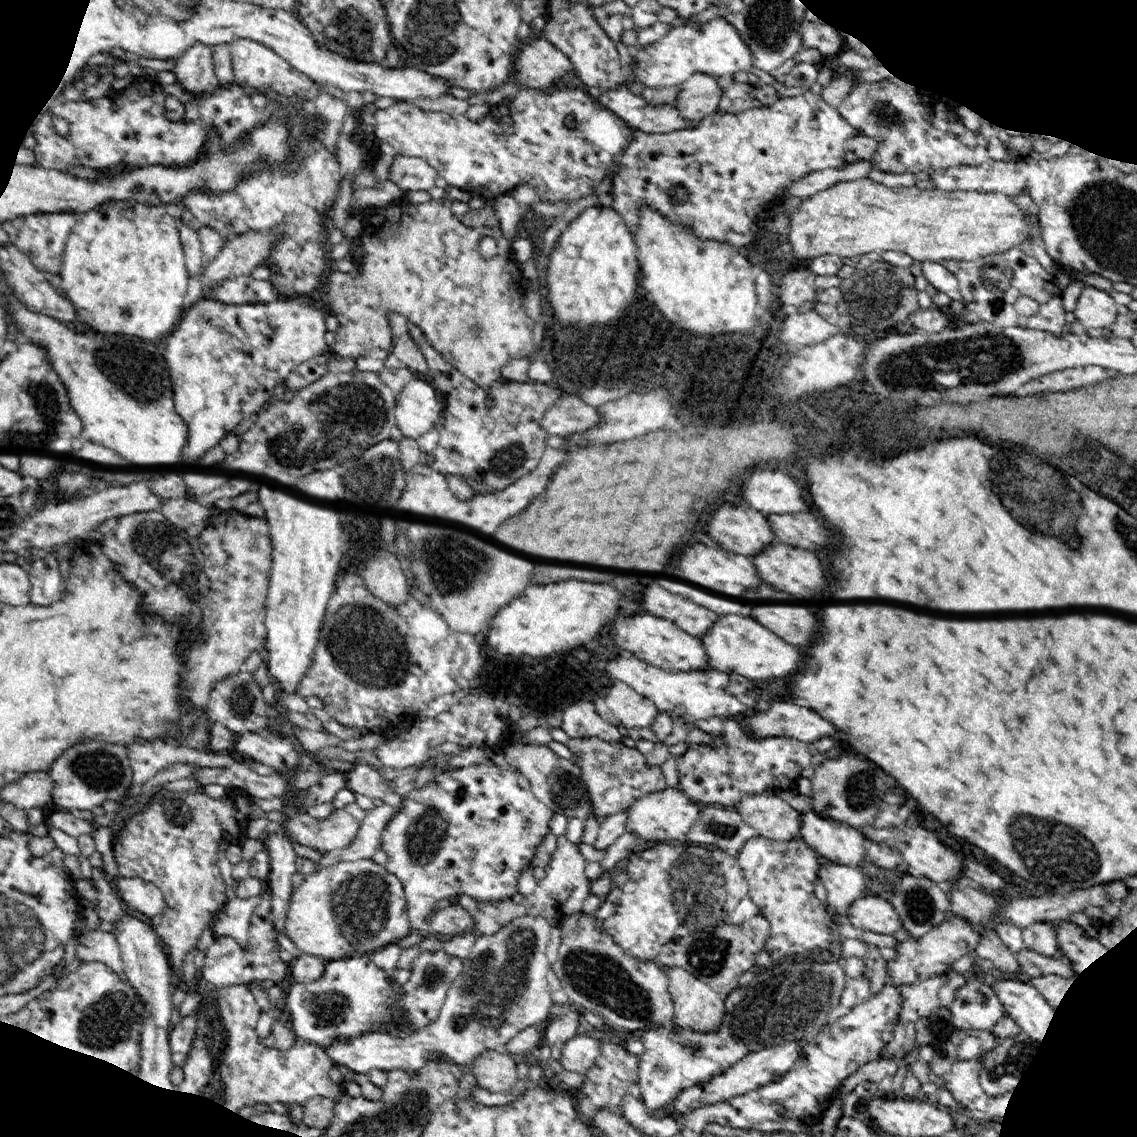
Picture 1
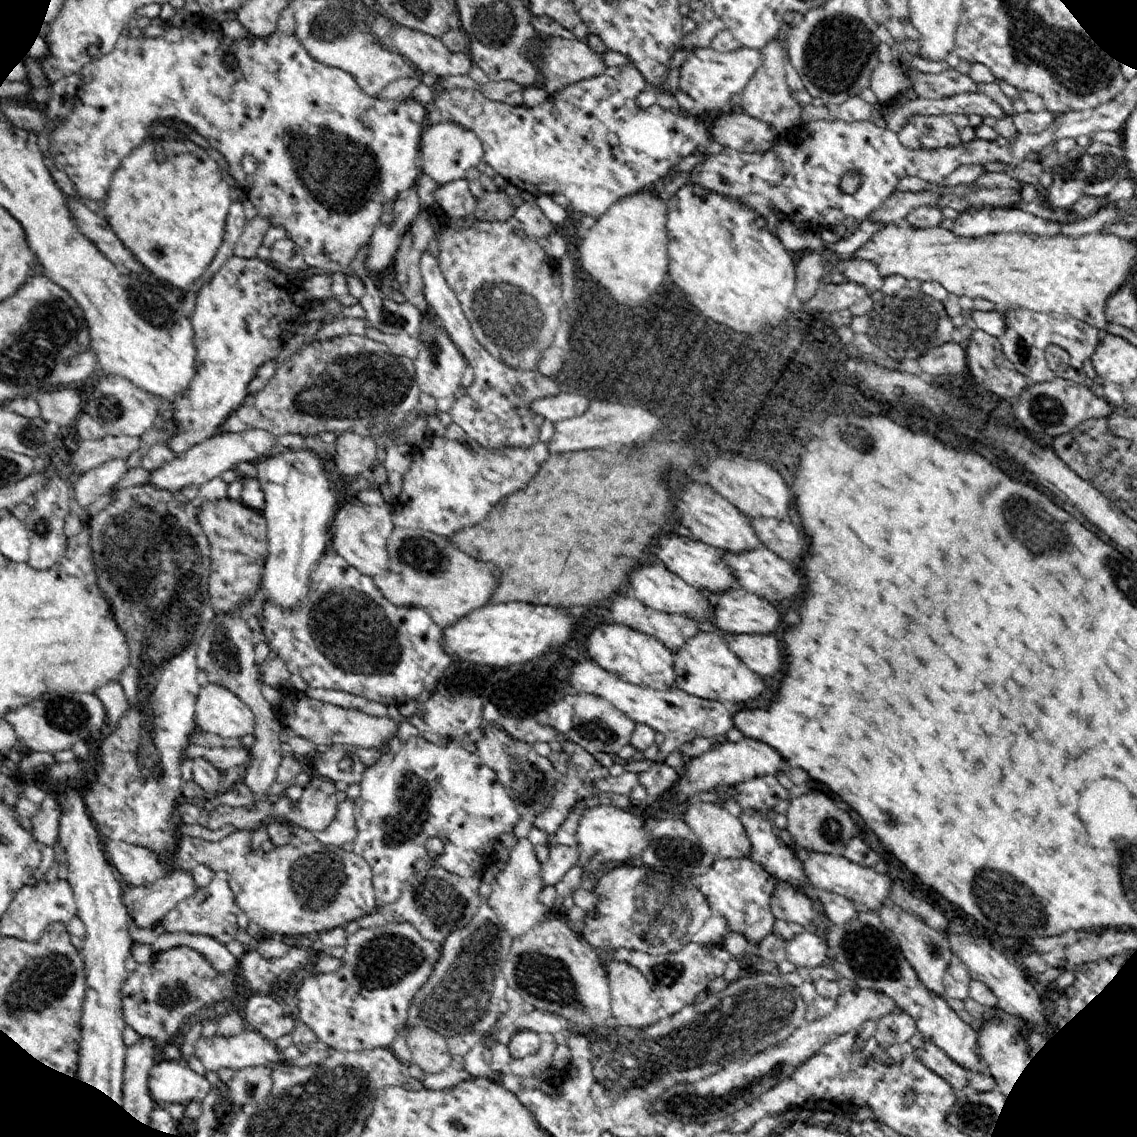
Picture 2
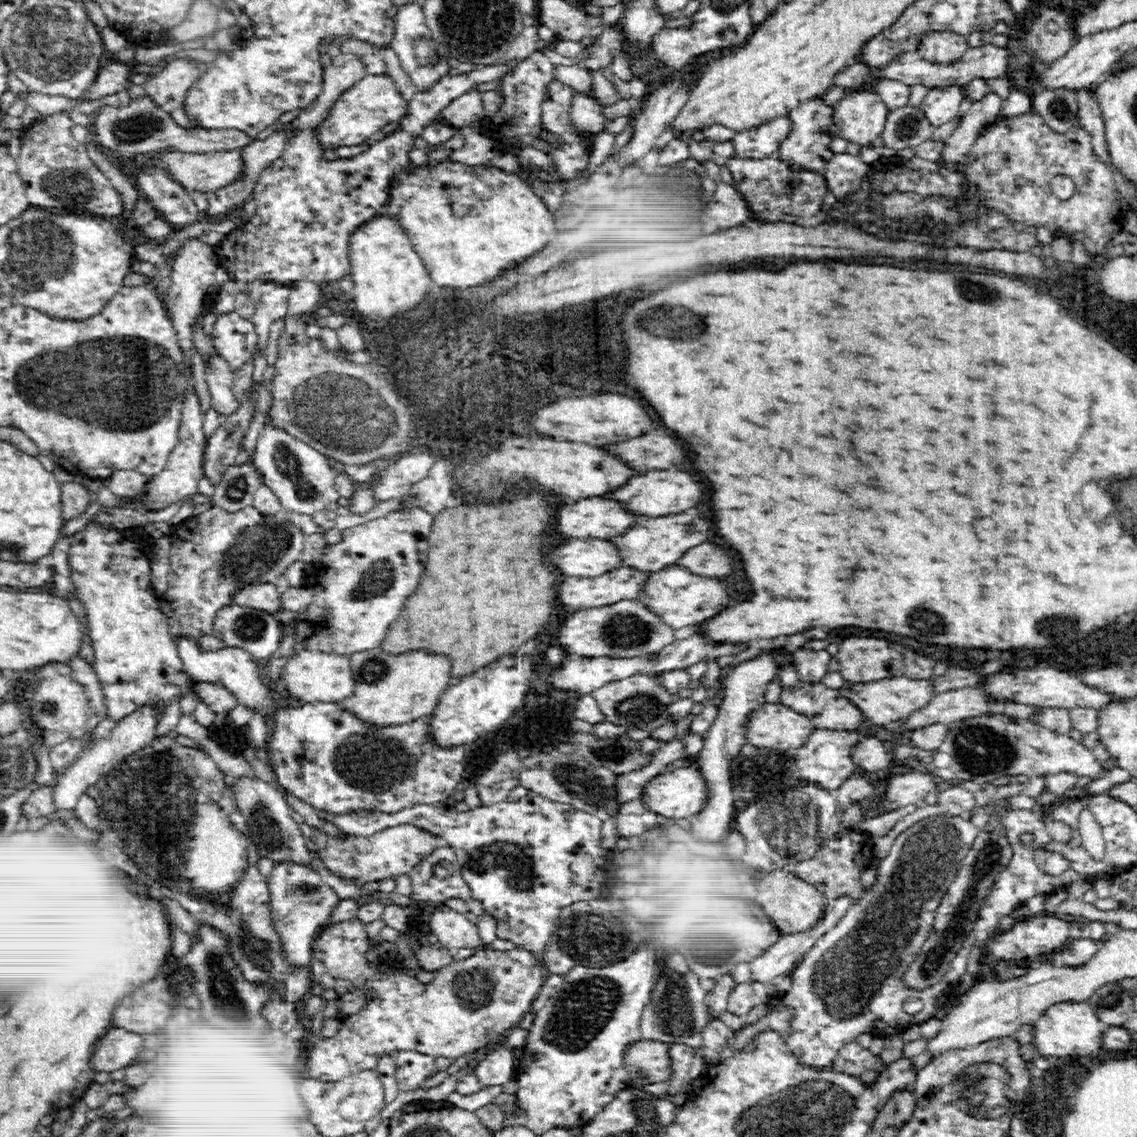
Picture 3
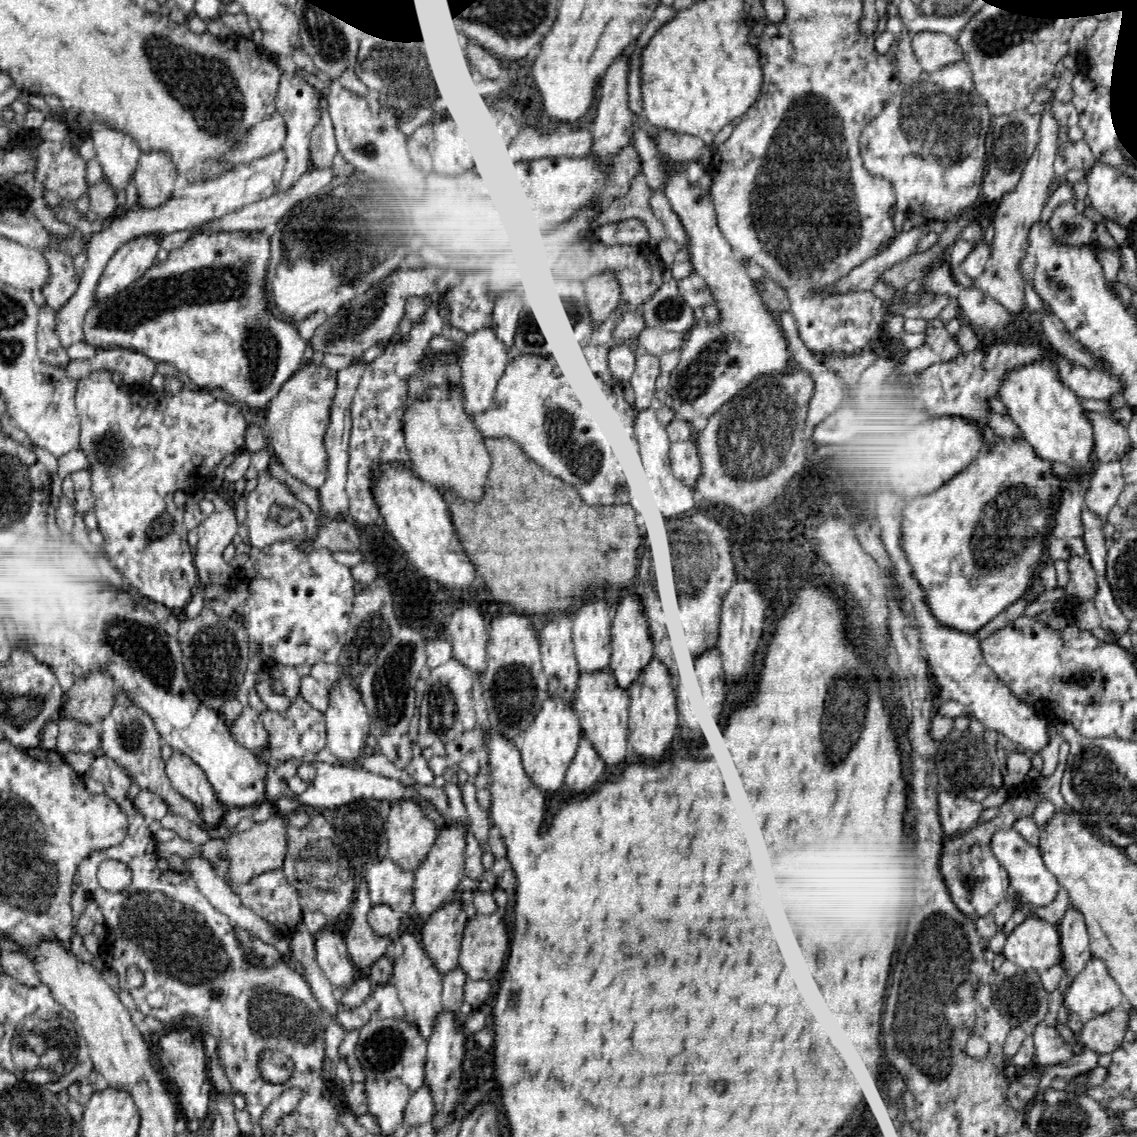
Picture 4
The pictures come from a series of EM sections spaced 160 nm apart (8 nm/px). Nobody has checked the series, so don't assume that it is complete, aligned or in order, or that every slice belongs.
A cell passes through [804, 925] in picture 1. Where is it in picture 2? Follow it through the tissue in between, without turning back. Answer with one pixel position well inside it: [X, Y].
[742, 891]

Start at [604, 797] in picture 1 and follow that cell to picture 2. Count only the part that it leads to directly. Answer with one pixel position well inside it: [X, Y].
[580, 782]

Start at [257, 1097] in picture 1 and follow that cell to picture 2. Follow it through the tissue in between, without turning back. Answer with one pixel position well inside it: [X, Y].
[244, 1050]

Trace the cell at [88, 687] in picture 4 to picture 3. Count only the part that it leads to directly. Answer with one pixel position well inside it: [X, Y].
[650, 1061]

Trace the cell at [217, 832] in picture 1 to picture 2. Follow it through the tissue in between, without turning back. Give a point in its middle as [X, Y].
[153, 555]

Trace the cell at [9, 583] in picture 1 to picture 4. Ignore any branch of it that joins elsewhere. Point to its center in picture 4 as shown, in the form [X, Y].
[268, 137]

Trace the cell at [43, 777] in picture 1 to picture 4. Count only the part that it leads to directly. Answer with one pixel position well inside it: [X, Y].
[118, 154]

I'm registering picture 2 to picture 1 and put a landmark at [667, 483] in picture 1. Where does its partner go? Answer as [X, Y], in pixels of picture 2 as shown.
[679, 484]

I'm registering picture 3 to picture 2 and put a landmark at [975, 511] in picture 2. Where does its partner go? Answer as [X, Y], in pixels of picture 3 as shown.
[831, 318]

